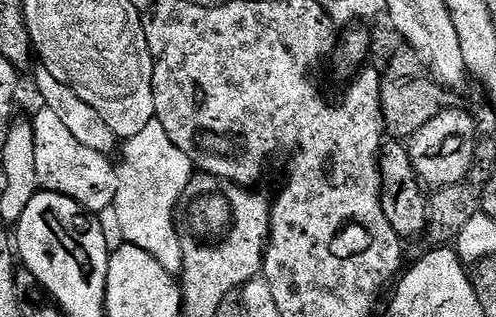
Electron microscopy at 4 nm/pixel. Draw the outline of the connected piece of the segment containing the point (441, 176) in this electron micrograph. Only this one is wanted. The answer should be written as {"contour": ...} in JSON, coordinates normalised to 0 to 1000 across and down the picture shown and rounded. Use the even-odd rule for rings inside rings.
{"contour":[[[905,334],[883,356],[851,410],[843,410],[821,445],[823,483],[847,577],[865,596],[897,593],[903,580],[925,580],[952,530],[952,502],[964,492],[960,391],[944,353]]]}

